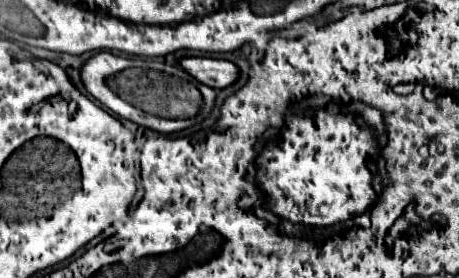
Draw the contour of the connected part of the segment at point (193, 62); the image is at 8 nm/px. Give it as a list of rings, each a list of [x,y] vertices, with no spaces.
[[[181,57],[179,65],[183,67],[183,71],[187,71],[199,83],[213,87],[213,89],[223,89],[239,77],[239,69],[233,63],[223,61],[223,59]]]

